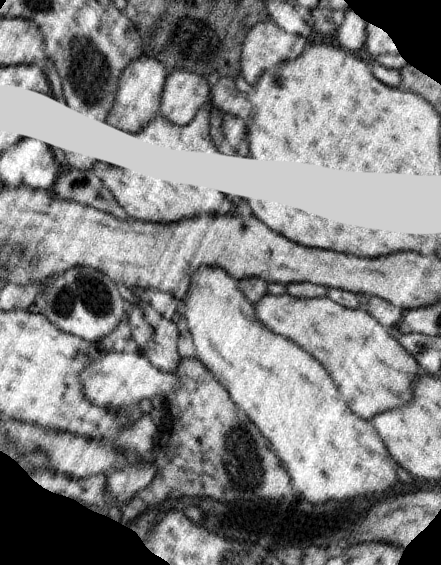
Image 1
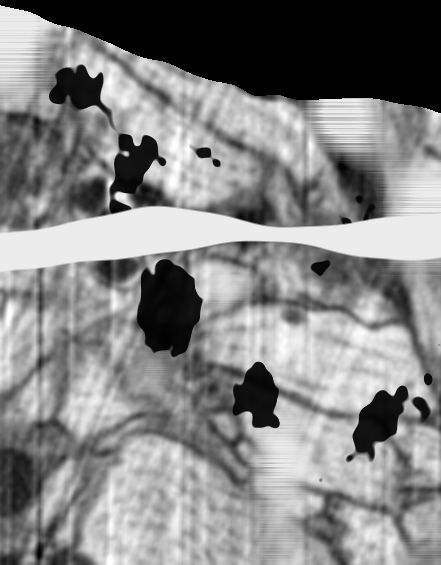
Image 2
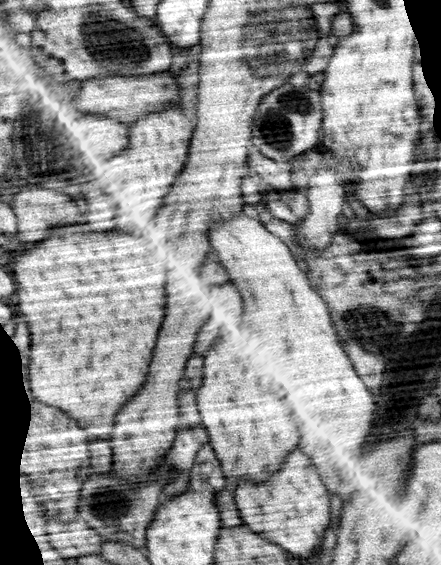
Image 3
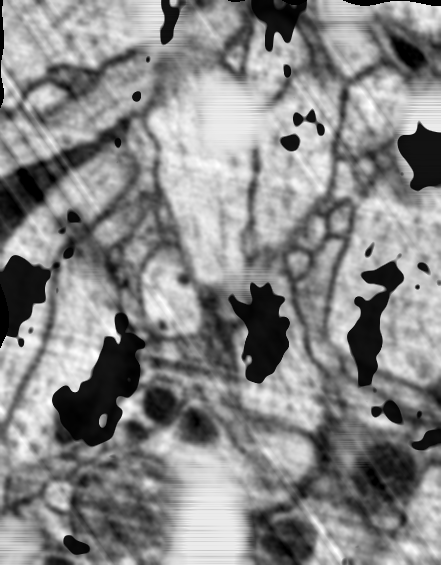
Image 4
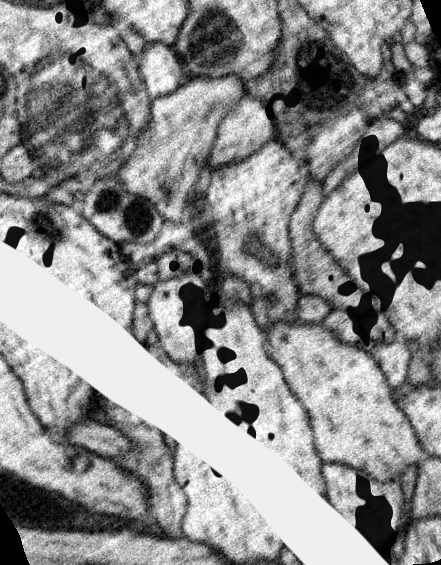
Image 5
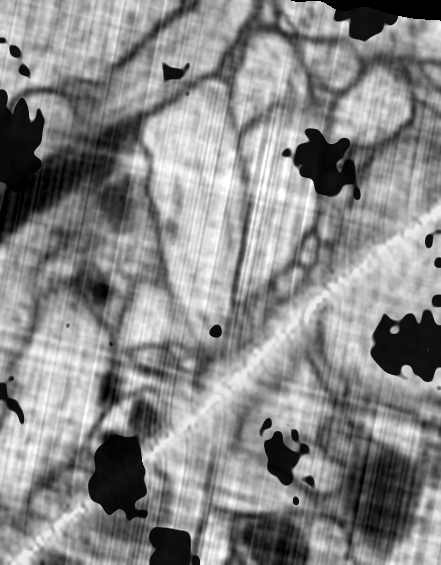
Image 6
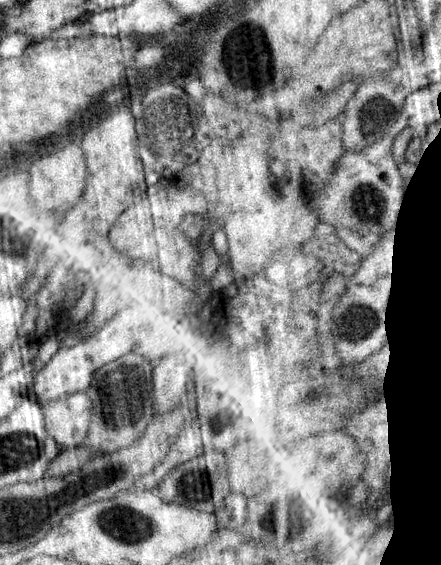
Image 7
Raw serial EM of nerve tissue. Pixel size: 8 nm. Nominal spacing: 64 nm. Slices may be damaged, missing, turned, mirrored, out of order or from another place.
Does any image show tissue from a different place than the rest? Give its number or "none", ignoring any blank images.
7

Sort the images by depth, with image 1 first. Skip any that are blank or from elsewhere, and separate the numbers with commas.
1, 3, 6, 2, 5, 4

